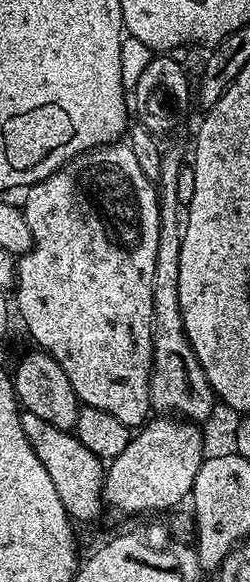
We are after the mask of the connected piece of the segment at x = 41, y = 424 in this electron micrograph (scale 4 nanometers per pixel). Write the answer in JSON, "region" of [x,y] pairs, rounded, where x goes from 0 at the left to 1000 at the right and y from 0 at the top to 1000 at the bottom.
{"region":[[[88,706],[92,746],[108,746],[108,759],[124,759],[124,773],[188,801],[188,814],[204,814],[204,828],[252,861],[280,895],[372,893],[412,873],[412,854],[420,849],[420,808],[412,790],[348,768],[288,741],[260,741],[236,730],[212,730],[152,711]]]}

